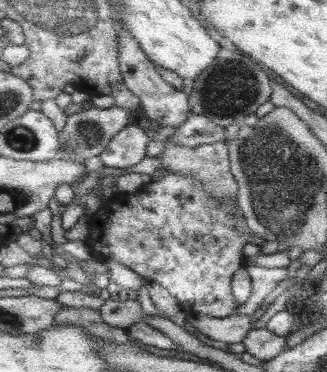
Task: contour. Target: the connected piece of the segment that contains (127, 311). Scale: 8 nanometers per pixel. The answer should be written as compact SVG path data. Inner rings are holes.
M106 299L99 308L101 318L111 326L127 329L136 322L144 321L144 312L139 301L127 299L123 302Z

